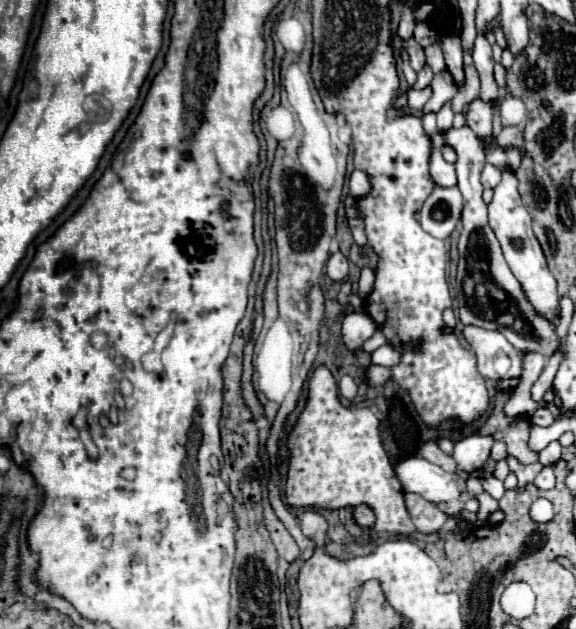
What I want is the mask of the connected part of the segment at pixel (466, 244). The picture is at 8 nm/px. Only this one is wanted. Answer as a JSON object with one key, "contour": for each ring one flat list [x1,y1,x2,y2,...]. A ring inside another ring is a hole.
{"contour":[[465,124,463,128,451,128,445,134,435,134,431,142,441,148,443,144,451,144,457,150,457,188,463,194,463,230,459,238,459,270,457,270,457,306,459,320,463,324,473,324,487,330,499,330,517,350,521,352,539,352,543,356,553,356,559,350,557,324,539,314,533,304,527,300,521,282,513,276,505,256,501,252,499,240,489,226,489,210,483,202,483,186,481,186,481,170,485,164,485,152,475,136,475,132]]}

